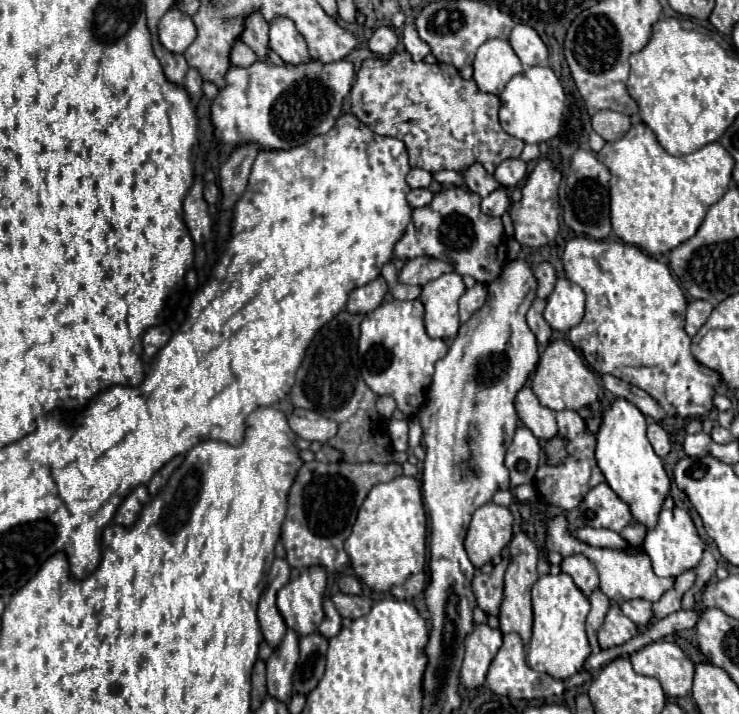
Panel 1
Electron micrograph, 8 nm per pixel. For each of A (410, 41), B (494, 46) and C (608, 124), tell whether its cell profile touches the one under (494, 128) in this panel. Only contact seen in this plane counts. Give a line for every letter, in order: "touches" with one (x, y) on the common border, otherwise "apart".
A: touches (411, 56)
B: touches (484, 91)
C: apart

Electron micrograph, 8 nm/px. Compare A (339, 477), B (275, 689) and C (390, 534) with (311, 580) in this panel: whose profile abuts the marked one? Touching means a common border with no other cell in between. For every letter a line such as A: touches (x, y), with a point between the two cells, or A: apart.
A: touches (319, 567)
B: touches (294, 630)
C: apart

